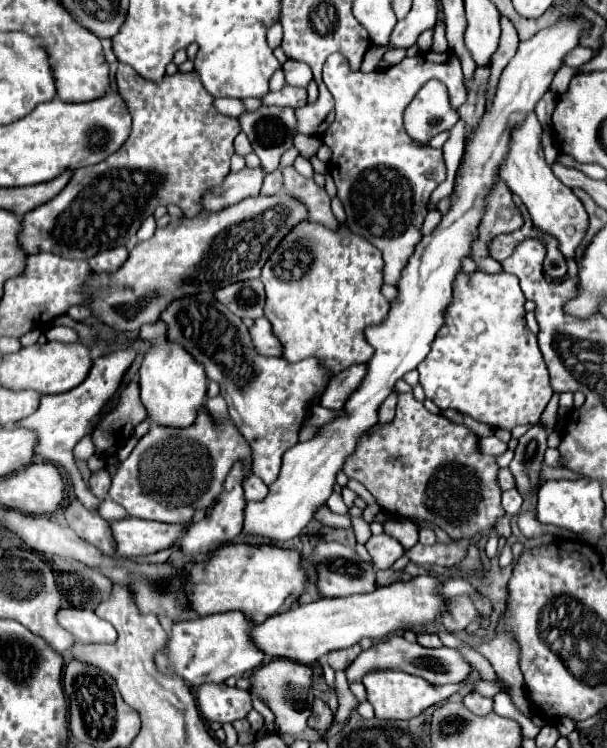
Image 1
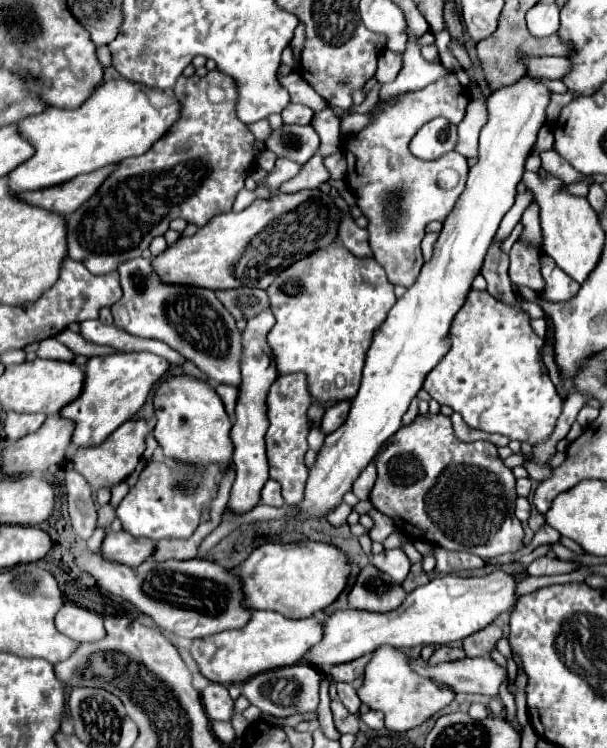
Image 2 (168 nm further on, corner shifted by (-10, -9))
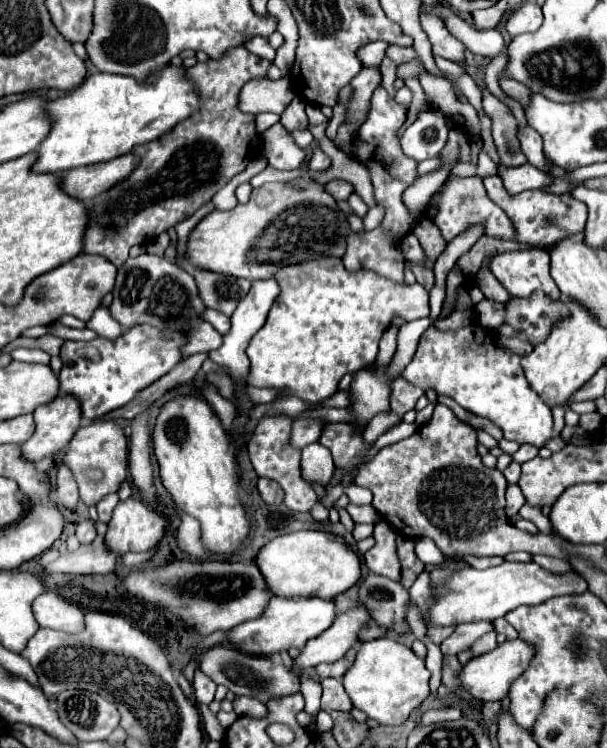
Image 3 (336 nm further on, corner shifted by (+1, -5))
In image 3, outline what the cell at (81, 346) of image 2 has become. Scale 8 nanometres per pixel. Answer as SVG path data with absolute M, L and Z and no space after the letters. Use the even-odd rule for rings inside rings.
M46 336L46 338L38 338L38 340L18 338L12 344L8 344L4 350L6 352L12 352L18 346L22 346L22 348L38 348L38 350L44 350L46 354L50 354L50 356L58 356L60 346L62 346L62 338L58 338L58 336Z

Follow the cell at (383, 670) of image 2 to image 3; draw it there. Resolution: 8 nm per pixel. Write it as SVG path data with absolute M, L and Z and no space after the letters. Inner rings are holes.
M390 636L362 642L352 668L342 676L342 684L354 704L384 726L402 724L414 708L418 708L430 692L430 672L424 658L418 658L412 648L396 642Z

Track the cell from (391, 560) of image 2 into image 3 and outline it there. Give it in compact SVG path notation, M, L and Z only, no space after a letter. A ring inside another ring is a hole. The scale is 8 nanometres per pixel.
M380 520L374 524L374 538L376 544L364 554L366 566L378 574L386 576L390 580L400 580L400 560L396 554L396 530L386 520Z

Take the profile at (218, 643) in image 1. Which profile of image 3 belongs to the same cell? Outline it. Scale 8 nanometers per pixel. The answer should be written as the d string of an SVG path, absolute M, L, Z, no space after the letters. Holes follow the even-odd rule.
M274 596L272 602L268 604L268 610L260 618L248 620L230 630L228 642L234 642L234 646L242 652L258 656L270 656L288 648L302 650L310 638L316 638L324 630L328 630L334 618L336 618L334 600L322 600L318 596L294 596L294 598Z

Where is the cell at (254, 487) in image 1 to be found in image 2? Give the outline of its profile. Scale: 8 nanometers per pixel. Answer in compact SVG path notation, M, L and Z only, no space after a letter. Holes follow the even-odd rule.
M269 480L269 482L263 486L263 490L261 490L261 504L275 506L275 508L285 506L283 496L281 496L281 486L279 486L279 482Z

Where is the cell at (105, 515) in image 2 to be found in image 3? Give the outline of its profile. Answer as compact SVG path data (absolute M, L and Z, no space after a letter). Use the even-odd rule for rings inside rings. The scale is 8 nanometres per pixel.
M86 520L86 522L80 522L76 526L76 538L80 544L92 544L92 540L96 538L96 530L94 530L94 522L92 520Z

